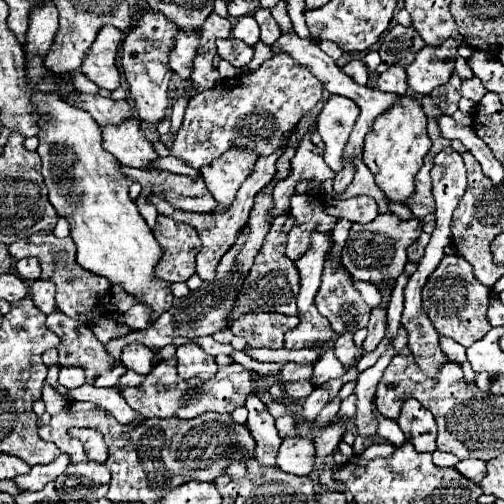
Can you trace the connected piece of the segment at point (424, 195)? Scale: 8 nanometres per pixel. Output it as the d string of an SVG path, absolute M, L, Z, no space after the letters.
M429 153L425 157L425 165L421 167L421 171L417 173L415 177L415 193L411 195L411 199L407 199L407 207L411 207L413 215L417 219L423 219L425 215L433 213L435 211L435 201L433 201L433 195L431 195L431 177L429 177L429 171L431 171L431 161L433 161L433 155Z

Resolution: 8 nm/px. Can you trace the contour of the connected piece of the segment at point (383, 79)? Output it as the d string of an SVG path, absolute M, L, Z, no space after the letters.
M395 65L395 67L389 67L385 73L381 73L379 75L379 89L395 93L395 95L405 95L409 91L405 69Z

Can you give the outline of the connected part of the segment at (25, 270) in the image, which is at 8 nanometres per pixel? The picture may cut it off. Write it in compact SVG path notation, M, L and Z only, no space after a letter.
M27 257L27 259L21 259L15 263L15 271L19 277L27 279L27 281L33 281L33 279L39 279L39 273L41 273L41 267L39 267L39 261L33 259L33 257Z

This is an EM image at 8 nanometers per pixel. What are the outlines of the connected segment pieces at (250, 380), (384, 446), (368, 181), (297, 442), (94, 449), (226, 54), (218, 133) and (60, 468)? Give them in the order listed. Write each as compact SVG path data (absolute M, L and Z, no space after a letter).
M159 361L149 375L145 375L145 381L137 387L125 387L121 391L123 399L143 417L179 417L179 419L193 419L205 411L215 411L215 413L231 413L233 409L241 407L247 399L247 395L265 395L269 393L269 387L277 381L311 381L313 379L313 367L315 363L285 363L283 369L273 377L273 375L259 375L255 371L249 371L237 363L225 365L217 371L215 377L199 383L199 379L181 379L177 373L175 363L169 361Z
M373 443L373 445L369 445L369 447L361 453L361 457L365 457L365 459L389 457L393 451L395 451L395 447L393 447L391 443Z
M361 154L354 159L354 163L357 171L355 171L351 187L347 189L347 193L345 193L343 197L355 197L355 195L359 195L359 193L371 195L371 197L377 201L379 211L381 211L381 213L389 213L389 207L387 207L385 195L383 195L383 193L381 193L381 189L375 185L373 175L371 175L371 171L369 171L363 163Z
M295 435L291 439L283 439L277 455L277 465L285 473L309 475L313 471L313 453L313 439L309 435Z
M71 429L69 433L77 439L81 439L91 461L97 461L97 463L107 461L107 445L105 445L103 437L99 435L99 431L95 431L95 429Z
M235 37L219 39L217 53L221 59L227 59L235 67L245 67L253 59L253 47L247 47L247 43L239 43Z
M281 51L257 71L217 81L215 87L199 91L187 105L173 147L167 149L161 141L155 141L153 147L161 157L179 157L193 169L205 167L231 147L243 147L243 151L255 151L257 155L271 155L271 151L283 147L283 135L293 131L301 117L321 101L321 93L323 83L319 83L307 67L301 67Z
M61 455L49 465L35 465L27 475L19 475L13 481L23 491L39 491L43 485L53 481L57 475L61 475L67 469L67 465L69 465L69 457Z

